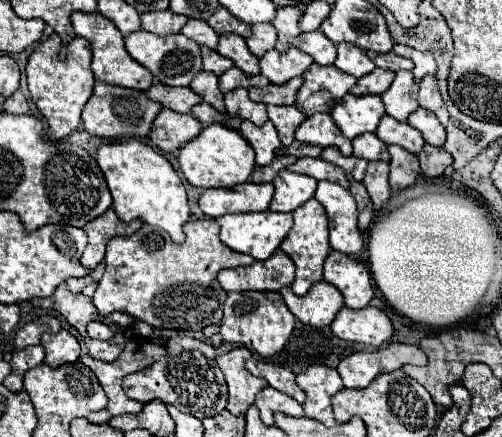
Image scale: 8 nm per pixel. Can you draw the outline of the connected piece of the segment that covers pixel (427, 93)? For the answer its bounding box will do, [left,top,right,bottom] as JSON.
[419,76,449,126]

